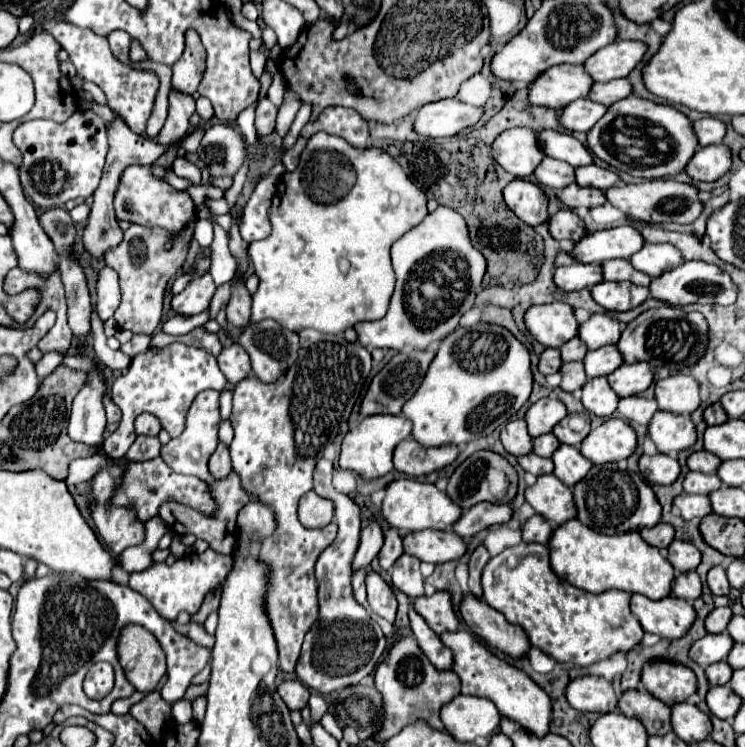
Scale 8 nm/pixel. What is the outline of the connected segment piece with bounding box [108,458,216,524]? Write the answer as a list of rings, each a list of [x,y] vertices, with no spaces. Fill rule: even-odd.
[[[152,458],[152,460],[144,460],[144,462],[130,462],[122,476],[124,476],[122,482],[118,486],[114,486],[114,490],[112,490],[108,504],[134,510],[136,518],[142,524],[146,524],[154,516],[158,516],[158,508],[168,500],[190,506],[190,508],[202,512],[204,516],[216,514],[216,500],[212,498],[208,484],[202,482],[200,478],[194,478],[194,476],[176,474],[162,458]]]

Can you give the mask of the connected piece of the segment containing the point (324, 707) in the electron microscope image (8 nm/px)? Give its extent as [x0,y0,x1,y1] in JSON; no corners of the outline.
[308,694,331,725]

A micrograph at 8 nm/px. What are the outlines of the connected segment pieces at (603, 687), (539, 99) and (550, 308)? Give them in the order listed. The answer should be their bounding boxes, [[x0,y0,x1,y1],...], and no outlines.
[[566,674,618,714],[528,64,592,110],[524,302,578,348]]

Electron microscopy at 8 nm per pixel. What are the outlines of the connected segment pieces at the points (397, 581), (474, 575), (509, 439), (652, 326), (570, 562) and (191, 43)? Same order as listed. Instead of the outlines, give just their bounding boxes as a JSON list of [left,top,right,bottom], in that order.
[[392,554,424,598],[468,544,490,596],[500,420,532,456],[616,306,708,372],[550,518,674,600],[172,30,206,96]]

